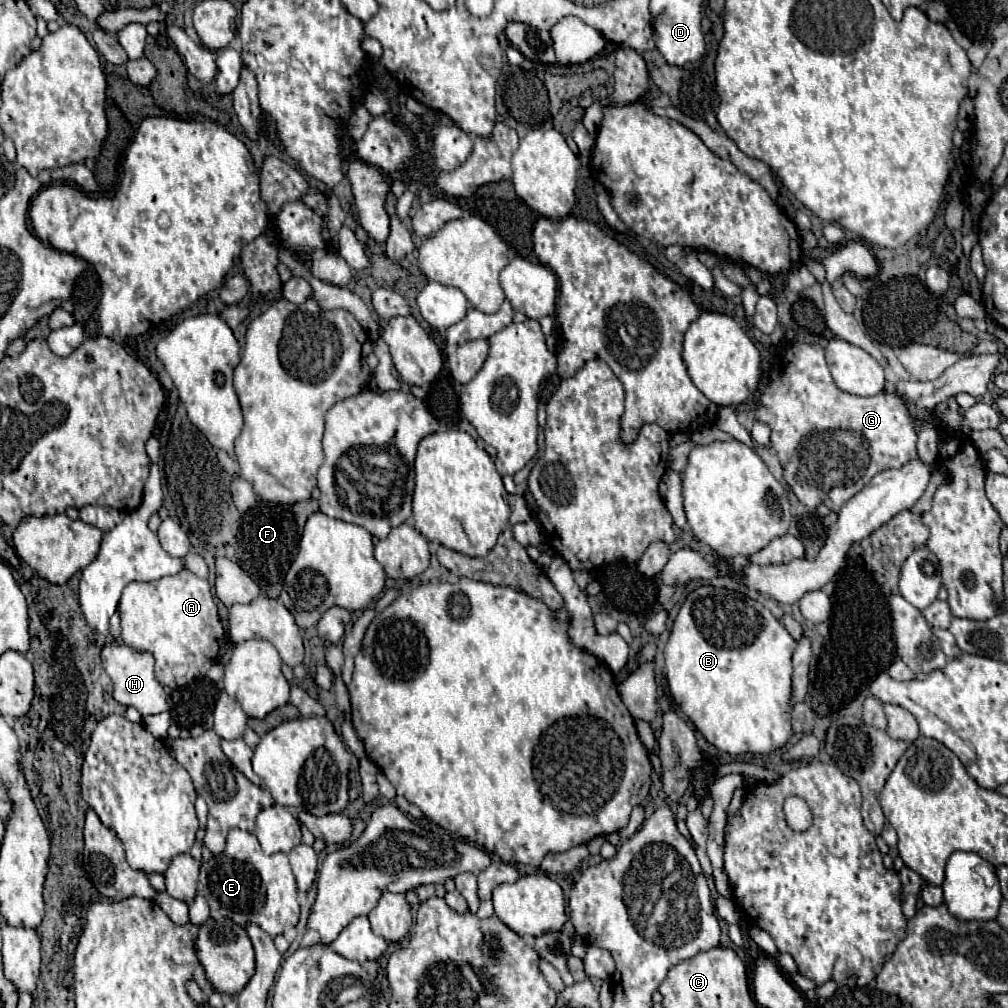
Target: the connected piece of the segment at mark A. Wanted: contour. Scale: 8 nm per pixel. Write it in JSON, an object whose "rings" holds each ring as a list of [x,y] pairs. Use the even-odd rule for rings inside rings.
{"rings":[[[181,571],[173,577],[161,577],[157,581],[135,581],[123,589],[119,601],[119,615],[121,615],[121,641],[135,651],[151,653],[155,659],[155,677],[161,685],[177,689],[193,679],[205,675],[209,667],[217,661],[219,647],[225,639],[225,629],[219,621],[217,605],[213,601],[209,581],[199,579],[191,571]]]}

